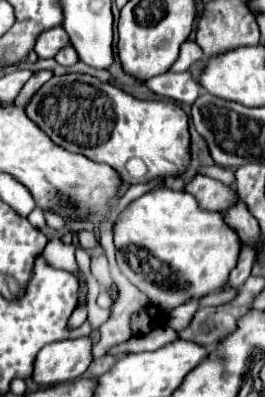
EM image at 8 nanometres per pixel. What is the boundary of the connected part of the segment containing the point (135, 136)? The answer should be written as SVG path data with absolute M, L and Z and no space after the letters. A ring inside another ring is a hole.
M54 75L32 95L32 101L28 101L24 113L56 145L72 153L82 153L96 163L110 165L120 173L122 181L130 185L146 183L156 177L178 175L190 163L188 115L178 103L140 101L92 75ZM132 157L144 161L148 169L144 177L136 179L126 171L126 163Z

